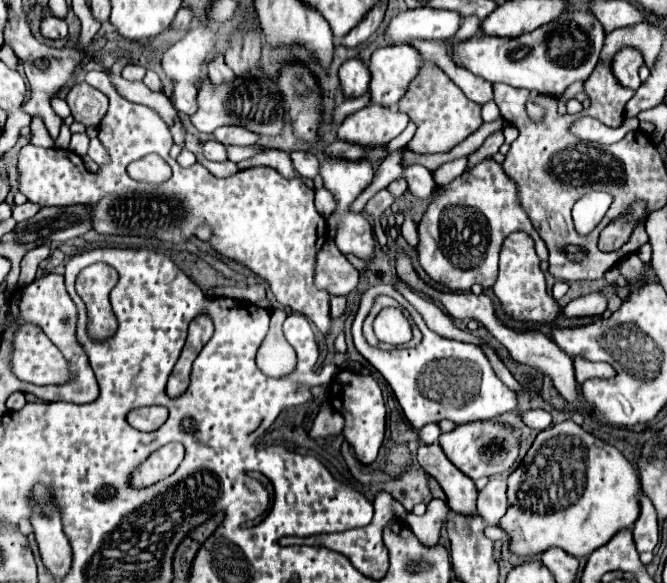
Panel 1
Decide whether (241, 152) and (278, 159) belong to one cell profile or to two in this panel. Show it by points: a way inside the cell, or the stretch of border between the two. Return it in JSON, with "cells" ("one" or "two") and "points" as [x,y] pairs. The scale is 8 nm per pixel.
{"cells":"two","points":[[237,163],[247,160],[249,157],[254,156],[254,154],[264,151],[266,148]]}

